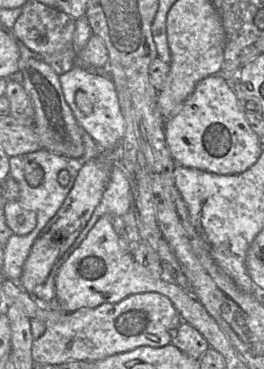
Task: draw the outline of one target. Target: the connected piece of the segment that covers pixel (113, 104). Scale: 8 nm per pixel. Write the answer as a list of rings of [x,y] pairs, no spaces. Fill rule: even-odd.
[[[75,65],[70,71],[59,75],[62,91],[67,104],[70,106],[76,120],[105,152],[116,151],[125,135],[125,119],[121,111],[120,101],[113,80],[105,74],[98,74],[81,65]],[[78,91],[87,94],[92,103],[92,113],[84,114],[77,106]]]

